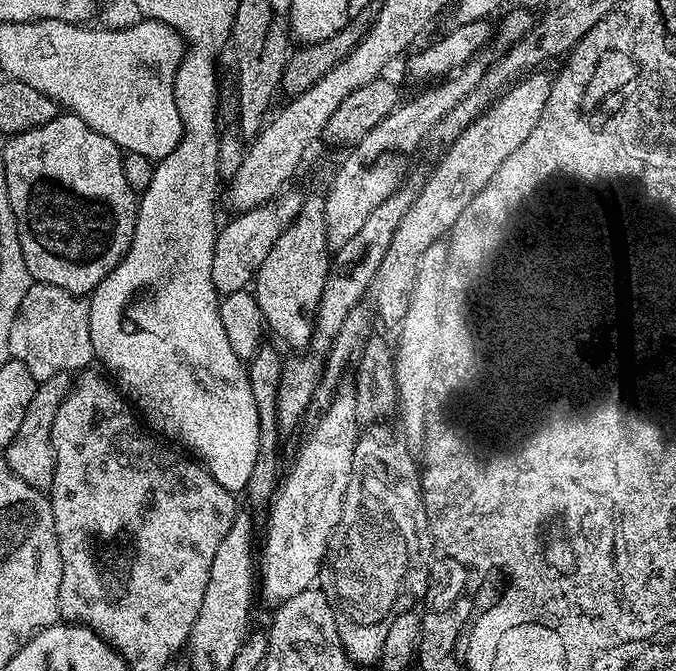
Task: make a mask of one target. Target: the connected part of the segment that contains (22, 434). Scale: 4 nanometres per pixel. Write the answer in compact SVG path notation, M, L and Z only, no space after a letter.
M59 372L50 378L39 381L34 390L34 398L30 398L30 407L22 418L22 426L18 426L18 434L14 434L14 442L3 449L2 458L26 482L26 486L34 486L39 492L47 493L54 482L56 469L56 451L52 445L54 417L58 414L58 406L68 397L74 387L74 380L69 373Z

